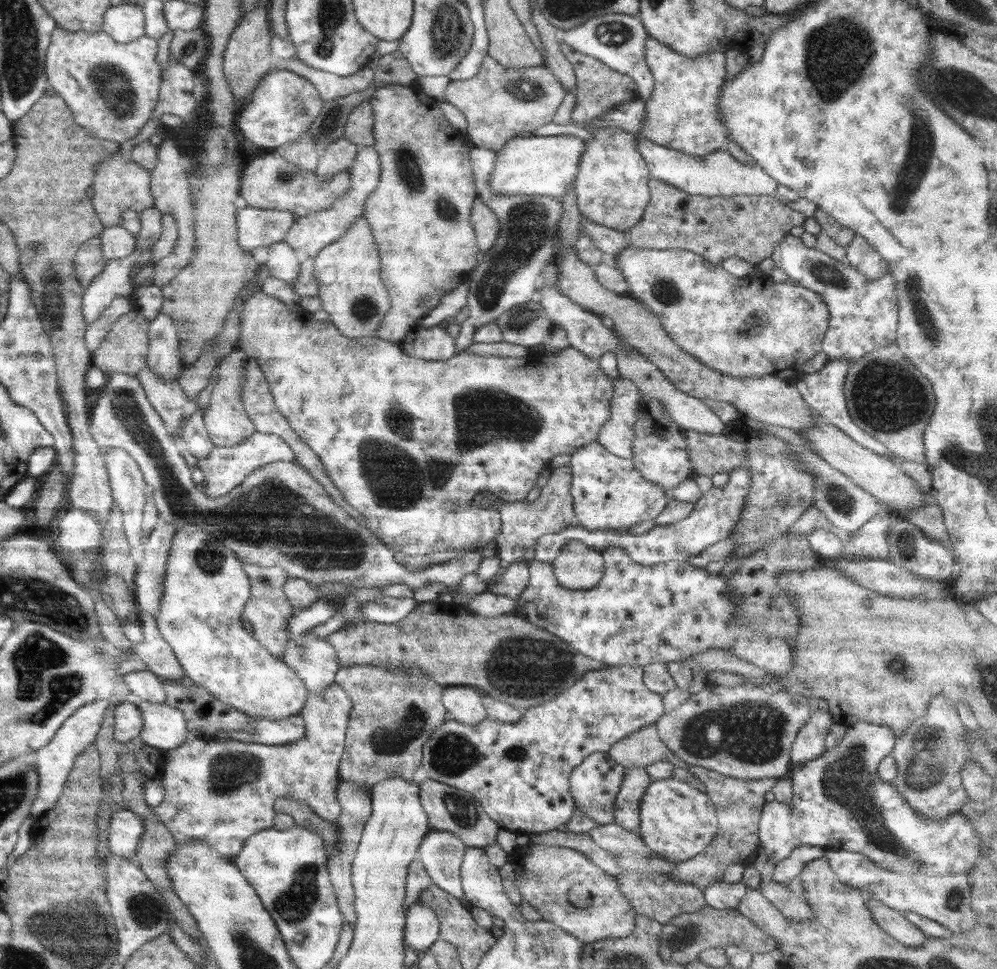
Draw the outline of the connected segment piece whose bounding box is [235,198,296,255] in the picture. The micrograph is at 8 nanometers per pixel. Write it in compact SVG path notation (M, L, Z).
M241 198L235 203L240 246L252 255L254 248L284 242L296 219L287 210L264 210L246 204Z

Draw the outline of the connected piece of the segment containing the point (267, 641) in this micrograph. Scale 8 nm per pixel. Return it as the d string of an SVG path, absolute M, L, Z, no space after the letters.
M243 563L242 569L250 581L250 599L246 603L243 614L254 629L254 636L260 644L264 645L276 658L281 659L286 645L294 643L291 634L286 630L288 621L293 615L293 607L286 599L284 584L289 574L281 567L264 567L262 565Z

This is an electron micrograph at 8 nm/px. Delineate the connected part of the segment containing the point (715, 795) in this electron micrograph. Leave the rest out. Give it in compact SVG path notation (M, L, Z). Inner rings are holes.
M689 765L688 770L705 784L705 793L710 797L710 801L714 802L718 818L718 834L702 854L698 853L698 856L693 856L684 862L673 863L669 878L679 882L693 882L693 885L704 893L708 886L723 880L724 871L731 864L749 865L753 861L751 857L753 850L760 849L761 846L758 829L760 815L766 802L764 795L771 791L777 779L768 777L744 780L692 765Z

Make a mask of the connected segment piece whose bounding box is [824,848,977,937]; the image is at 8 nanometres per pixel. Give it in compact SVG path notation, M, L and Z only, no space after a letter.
M825 849L829 865L836 873L838 880L850 887L857 888L865 900L879 900L882 904L898 912L916 912L930 918L951 930L953 937L962 937L962 932L976 924L977 916L971 907L970 884L968 876L928 876L927 874L900 873L880 868L867 856L846 850Z

